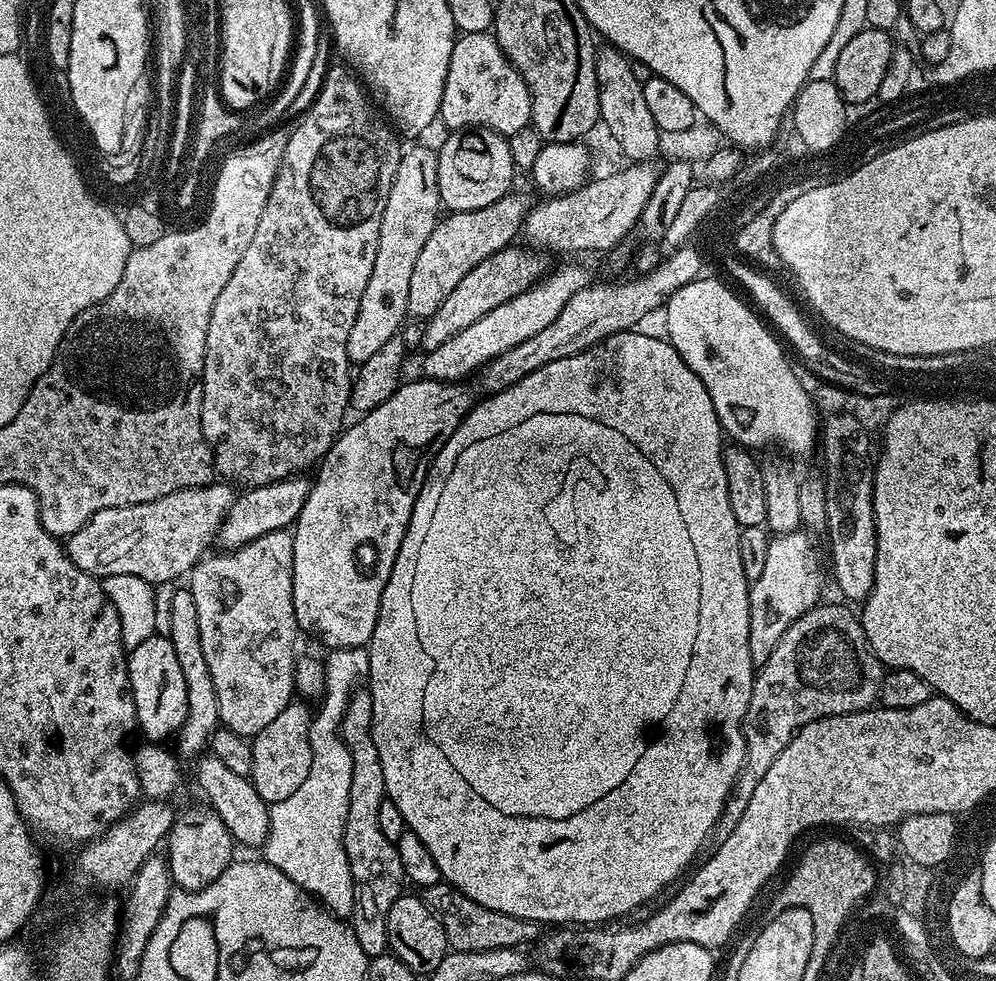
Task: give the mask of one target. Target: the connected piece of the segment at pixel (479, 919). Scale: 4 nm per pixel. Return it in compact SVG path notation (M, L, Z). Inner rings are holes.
M443 882L423 889L422 899L426 907L442 922L442 930L448 939L448 947L454 952L470 950L490 950L510 946L524 948L539 941L542 935L541 925L535 920L514 918L514 914L502 914L498 910L490 910L490 906L481 906L474 898L466 898L452 884Z

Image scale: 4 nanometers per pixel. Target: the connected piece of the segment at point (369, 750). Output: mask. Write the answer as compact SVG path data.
M356 724L343 733L348 743L352 759L350 774L350 806L344 827L344 849L350 862L350 874L354 878L354 910L350 923L358 938L358 946L371 958L382 956L389 951L388 915L390 906L402 895L406 888L402 858L398 858L396 845L382 830L378 823L378 809L386 799L382 762L378 762L378 746L374 746L369 725Z

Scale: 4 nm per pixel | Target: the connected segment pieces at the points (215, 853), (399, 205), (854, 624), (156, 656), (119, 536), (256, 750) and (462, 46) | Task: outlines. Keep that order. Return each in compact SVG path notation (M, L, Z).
M207 806L188 808L177 815L168 832L167 848L168 872L173 885L186 892L197 892L210 886L210 882L214 882L214 878L218 878L218 874L222 874L222 870L226 870L234 859L231 834L226 830L222 818L218 818L218 814Z
M435 147L412 148L409 152L407 149L400 157L398 170L394 170L390 198L386 198L386 211L382 213L374 270L370 270L370 282L366 282L366 290L358 306L358 318L354 318L354 326L346 342L346 354L353 365L364 364L366 358L382 350L390 338L398 335L406 321L410 273L414 271L414 262L422 246L426 246L426 238L430 238L436 221L442 215L438 190L439 161Z
M821 602L782 634L774 654L759 665L752 681L748 713L744 716L744 761L742 770L724 803L718 822L712 827L713 845L726 842L750 803L750 797L774 758L782 754L792 737L810 722L827 716L863 712L881 695L886 669L868 645L857 613L843 603Z
M157 634L146 638L127 653L128 691L132 694L136 722L143 739L148 742L164 742L167 736L175 737L186 720L186 678L178 667L178 657L167 635Z
M213 482L202 488L187 488L174 494L166 494L162 498L154 498L154 502L98 510L98 514L94 514L94 518L90 518L86 526L82 526L82 530L67 537L68 557L76 563L78 570L86 570L86 574L97 578L114 574L134 574L148 584L161 586L160 584L168 584L179 576L187 577L217 539L222 522L238 497L237 493L232 491L234 488L231 483Z
M293 702L266 726L266 730L259 732L252 740L252 774L251 781L254 790L266 801L267 804L274 805L282 802L282 798L290 798L298 786L302 786L302 781L306 779L306 774L310 774L310 741L308 740L308 727L312 724L313 713L308 712L308 708L299 702Z
M491 31L466 32L456 37L456 45L450 54L450 66L446 70L446 82L442 90L439 123L445 124L448 130L466 128L492 128L503 136L512 136L518 130L529 127L532 119L532 99L528 93L522 74L506 58L506 54L498 46L495 35Z

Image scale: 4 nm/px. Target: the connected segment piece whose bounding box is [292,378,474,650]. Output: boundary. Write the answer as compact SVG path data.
M419 379L409 384L408 381L401 383L399 390L386 398L382 406L363 413L357 424L349 423L341 431L315 469L306 506L302 506L302 514L296 519L292 532L296 627L303 635L305 632L321 640L325 649L363 648L371 642L378 622L382 590L386 590L386 582L390 582L390 570L394 570L414 502L422 490L432 460L474 407L467 383Z

